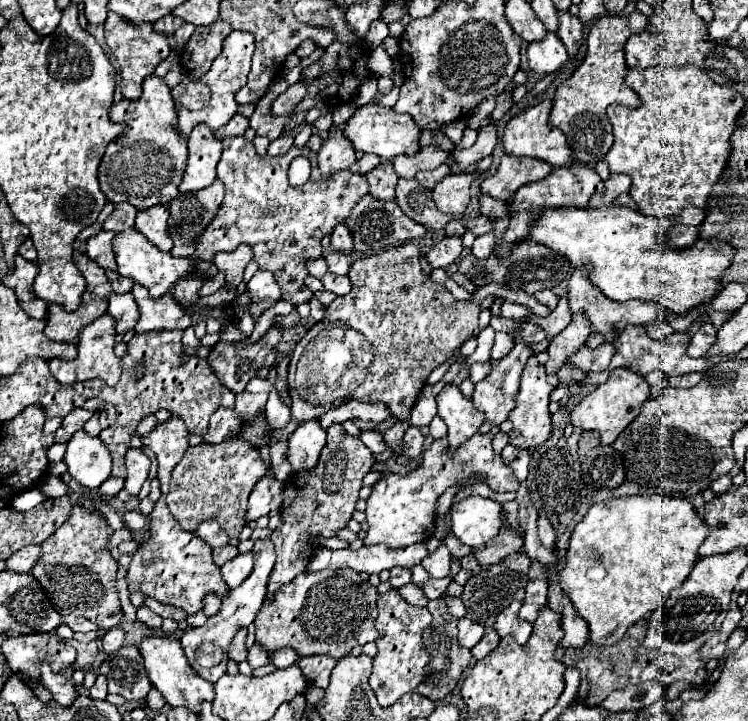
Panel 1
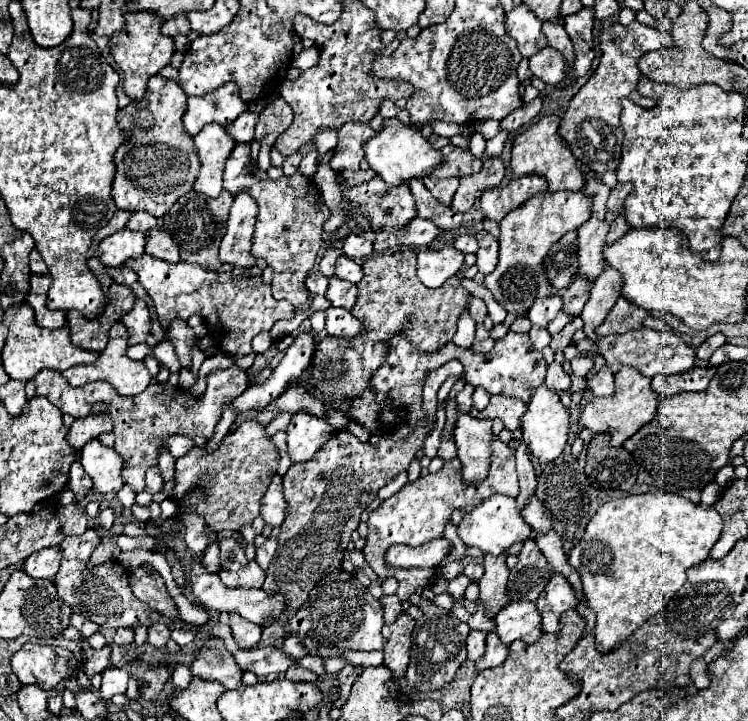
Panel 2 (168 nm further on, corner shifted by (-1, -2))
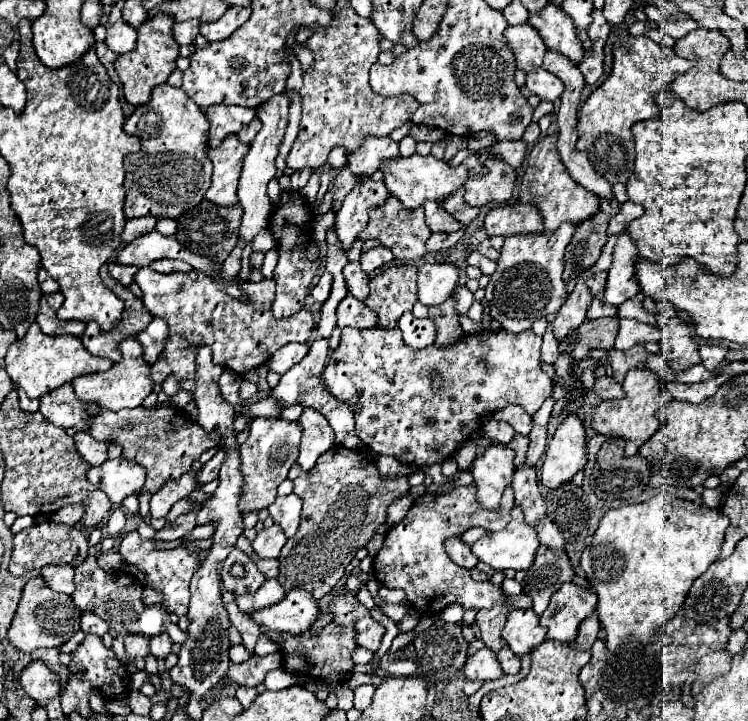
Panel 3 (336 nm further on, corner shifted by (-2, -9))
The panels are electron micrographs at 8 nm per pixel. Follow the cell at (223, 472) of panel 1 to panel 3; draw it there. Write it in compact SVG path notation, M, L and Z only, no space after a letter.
M256 417L250 425L250 435L246 443L240 447L240 471L244 477L244 489L240 495L240 513L252 513L266 509L276 499L278 485L286 479L288 469L294 465L298 457L298 443L302 437L302 429L296 423L288 423L284 419L266 419Z

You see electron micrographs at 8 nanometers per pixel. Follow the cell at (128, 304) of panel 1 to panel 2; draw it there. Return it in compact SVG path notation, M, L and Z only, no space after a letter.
M137 300L133 310L123 316L121 320L129 330L129 342L131 344L143 344L151 332L151 316L149 308L143 300Z

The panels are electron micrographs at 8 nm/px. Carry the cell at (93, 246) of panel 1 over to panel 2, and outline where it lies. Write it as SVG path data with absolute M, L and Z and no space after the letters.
M119 230L117 234L105 238L97 252L99 260L105 266L119 266L125 264L129 258L139 258L145 252L147 232L133 232L133 230Z

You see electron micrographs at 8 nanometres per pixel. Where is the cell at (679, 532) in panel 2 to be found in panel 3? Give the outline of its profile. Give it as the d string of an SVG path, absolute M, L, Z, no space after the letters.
M656 495L644 503L610 509L600 519L594 541L582 551L580 567L598 593L596 611L606 633L606 646L610 653L628 641L640 641L646 645L650 642L650 633L658 631L668 619L676 615L676 607L680 609L684 603L694 579L718 559L726 527L728 517L724 517L720 511L684 499L670 499L668 495Z

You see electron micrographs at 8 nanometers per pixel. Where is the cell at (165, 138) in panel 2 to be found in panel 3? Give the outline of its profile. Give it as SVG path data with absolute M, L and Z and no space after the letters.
M168 83L156 85L152 89L152 99L136 107L126 119L124 129L134 129L132 133L138 135L142 145L140 151L124 157L126 219L146 215L176 219L204 199L212 177L212 163L206 155L208 119L182 89L174 89Z

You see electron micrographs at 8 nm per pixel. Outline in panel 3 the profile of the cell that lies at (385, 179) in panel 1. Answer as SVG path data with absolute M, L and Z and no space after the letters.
M388 197L380 209L370 209L370 221L366 229L358 235L358 239L378 239L384 247L388 247L394 253L394 259L398 261L414 261L426 255L426 241L430 237L430 229L424 223L424 211L422 209L404 209L402 203L396 197Z

